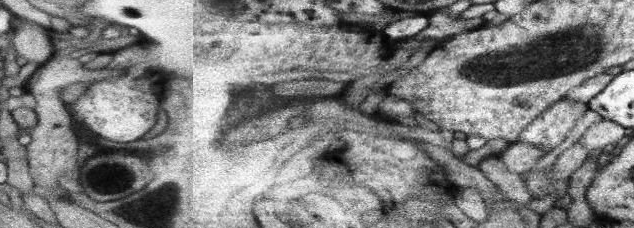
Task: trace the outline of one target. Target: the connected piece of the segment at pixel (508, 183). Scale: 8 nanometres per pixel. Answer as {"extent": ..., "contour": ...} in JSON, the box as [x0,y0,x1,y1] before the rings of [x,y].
{"extent":[478,155,534,204],"contour":[[[487,155],[478,167],[500,187],[503,194],[508,194],[511,200],[519,204],[529,204],[534,199],[521,173],[513,172],[501,156]]]}

